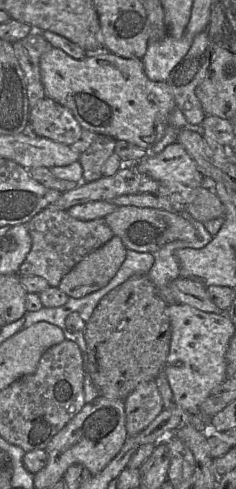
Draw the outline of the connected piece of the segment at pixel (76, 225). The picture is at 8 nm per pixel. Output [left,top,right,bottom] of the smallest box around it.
[18,207,114,287]

